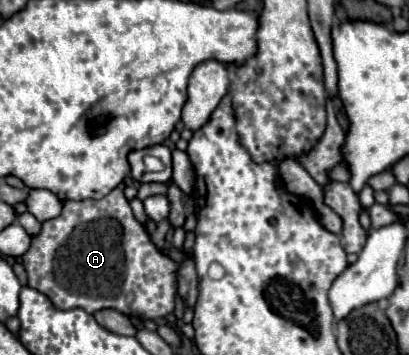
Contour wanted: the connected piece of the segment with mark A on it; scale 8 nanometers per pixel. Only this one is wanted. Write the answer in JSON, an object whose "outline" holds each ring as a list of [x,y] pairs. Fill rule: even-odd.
{"outline":[[[112,189],[106,197],[94,201],[64,201],[62,213],[42,223],[38,235],[32,237],[30,249],[22,255],[22,265],[28,273],[28,287],[44,293],[56,309],[84,309],[96,313],[100,309],[116,309],[128,317],[158,319],[174,311],[176,305],[176,263],[160,253],[150,241],[142,223],[132,215],[122,189]]]}

